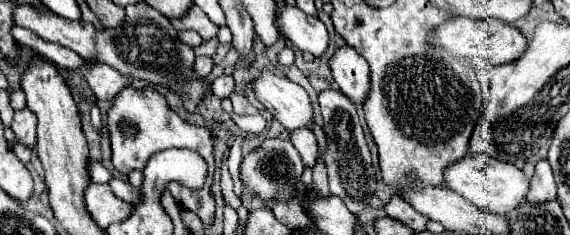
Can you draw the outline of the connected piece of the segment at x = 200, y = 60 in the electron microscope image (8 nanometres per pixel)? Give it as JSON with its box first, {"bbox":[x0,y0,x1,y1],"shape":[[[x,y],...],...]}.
{"bbox":[194,55,214,77],"shape":[[[198,55],[198,57],[196,57],[196,67],[194,67],[194,69],[196,69],[196,73],[198,73],[198,75],[202,75],[202,77],[206,75],[206,77],[208,77],[208,75],[210,75],[210,71],[212,71],[212,67],[214,67],[212,57],[202,57],[202,55]]]}

